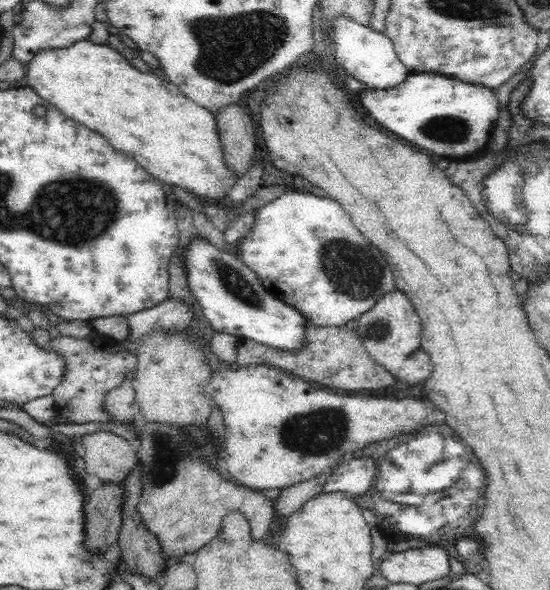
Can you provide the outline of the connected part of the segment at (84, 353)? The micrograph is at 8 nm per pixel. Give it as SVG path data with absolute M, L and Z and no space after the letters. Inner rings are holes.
M70 335L57 336L47 345L63 357L66 363L66 374L62 382L53 390L57 416L71 420L74 424L84 422L111 422L111 418L102 410L102 402L105 395L117 386L117 377L126 373L134 372L135 355L129 354L125 347L118 345L108 349L89 347L83 337Z

